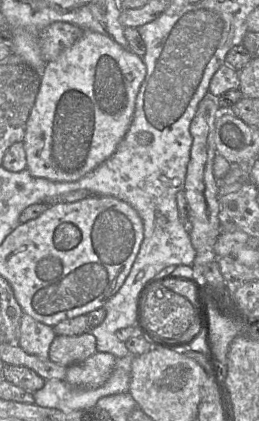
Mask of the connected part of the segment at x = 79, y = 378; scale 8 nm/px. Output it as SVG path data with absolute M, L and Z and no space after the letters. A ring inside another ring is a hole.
M96 352L81 363L67 367L65 381L78 389L95 389L110 377L117 357L107 352Z

